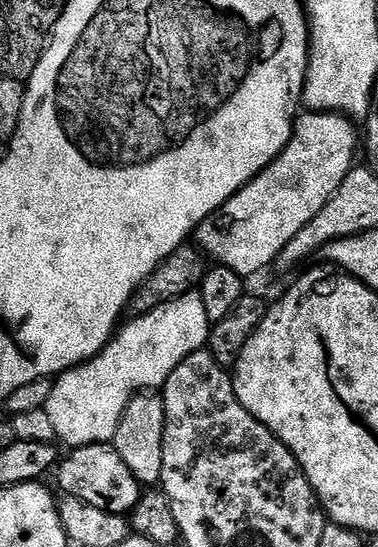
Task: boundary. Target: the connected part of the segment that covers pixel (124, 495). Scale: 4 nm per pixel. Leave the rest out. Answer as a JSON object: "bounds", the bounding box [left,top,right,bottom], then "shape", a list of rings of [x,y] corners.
{"bounds":[55,443,143,516],"shape":[[[112,443],[74,448],[68,455],[55,468],[57,484],[64,495],[83,498],[87,506],[96,506],[98,510],[107,510],[111,514],[125,516],[132,513],[141,497],[143,485],[135,478],[135,474],[131,474],[131,470],[127,470],[127,462],[119,458]]]}

